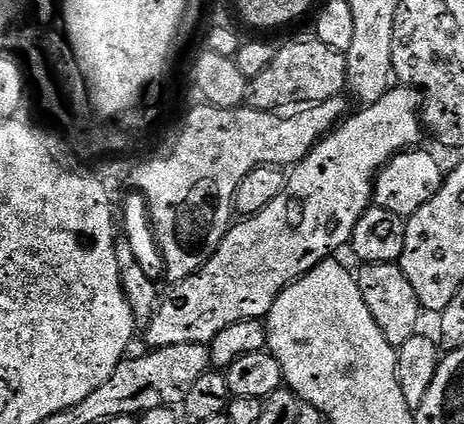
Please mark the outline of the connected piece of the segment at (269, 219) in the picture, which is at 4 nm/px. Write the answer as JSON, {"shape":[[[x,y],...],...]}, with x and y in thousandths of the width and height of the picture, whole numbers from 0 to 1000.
{"shape":[[[845,208],[834,215],[830,226],[821,226],[821,236],[784,248],[774,257],[782,259],[769,262],[767,269],[763,262],[754,274],[741,278],[703,325],[690,330],[675,349],[675,358],[666,358],[666,368],[657,368],[657,377],[649,377],[638,392],[625,394],[614,443],[606,443],[606,462],[597,462],[597,472],[588,472],[588,481],[580,481],[580,491],[563,491],[563,500],[554,500],[545,512],[509,521],[498,540],[489,545],[489,554],[476,566],[476,575],[466,585],[461,604],[433,630],[429,644],[407,651],[394,665],[379,665],[366,677],[369,696],[362,703],[358,696],[345,710],[343,729],[334,733],[332,748],[325,750],[323,767],[313,774],[319,818],[341,821],[345,816],[371,816],[373,811],[450,811],[459,802],[459,792],[468,792],[468,783],[476,783],[476,774],[494,774],[494,764],[502,764],[511,755],[573,752],[575,738],[584,733],[588,717],[597,708],[597,698],[616,675],[653,653],[683,623],[707,616],[720,601],[713,599],[720,590],[731,590],[737,580],[746,583],[754,573],[761,538],[769,538],[769,519],[778,519],[778,509],[804,481],[808,427],[819,401],[853,363],[888,351],[897,342],[894,323],[901,321],[903,307],[907,309],[907,288],[899,276],[907,259],[907,231],[892,210]]]}

